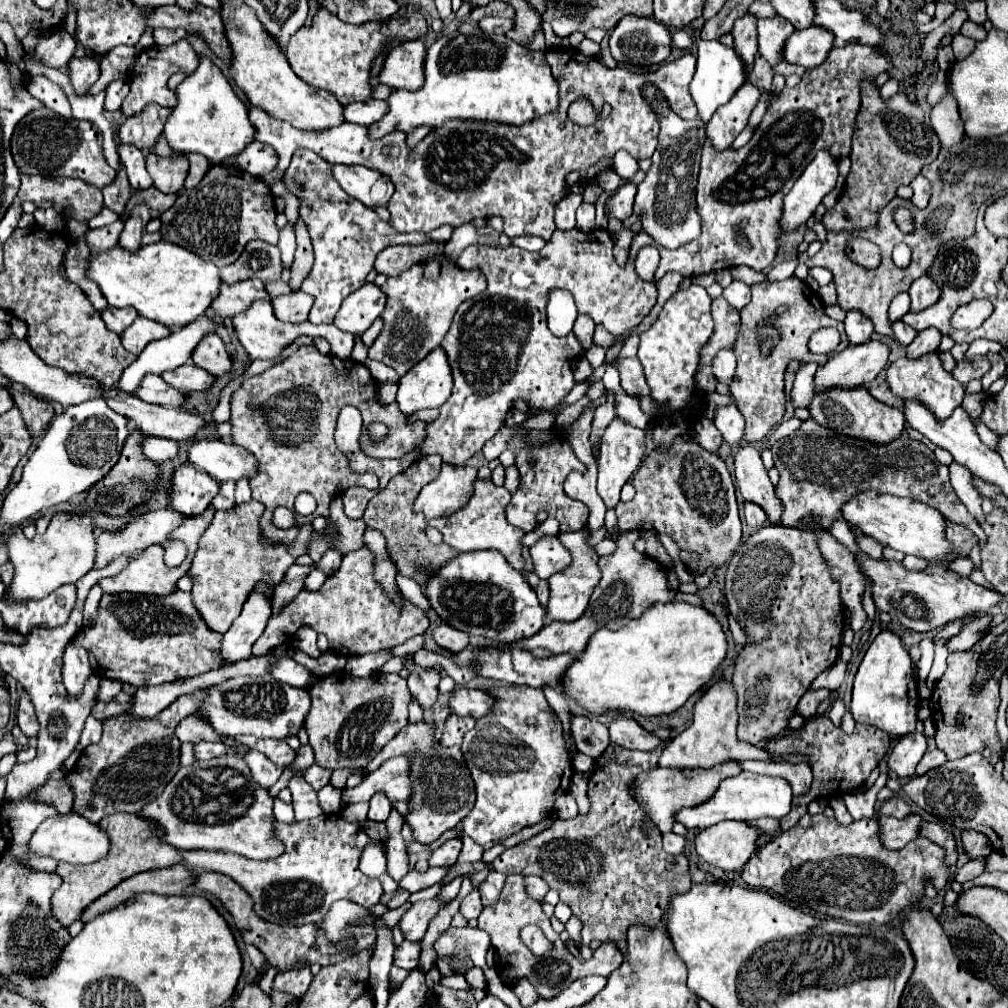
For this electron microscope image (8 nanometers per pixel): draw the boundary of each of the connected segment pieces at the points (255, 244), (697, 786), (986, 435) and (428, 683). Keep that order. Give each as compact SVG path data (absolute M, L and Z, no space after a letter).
M251 241L241 257L221 269L221 279L227 285L235 285L245 279L261 279L261 281L275 281L281 277L283 265L281 255L275 245L267 245L265 241Z
M737 761L721 763L711 769L661 769L659 767L651 773L641 773L635 779L631 793L645 807L651 821L655 821L655 825L663 833L669 833L671 827L675 825L675 813L679 813L679 809L701 805L703 801L707 801L707 797L711 797L711 793L715 793L715 789L719 789L721 781L725 781L727 777L733 777L735 773L741 773Z
M975 425L975 429L977 429L977 433L979 433L979 437L981 437L981 441L987 445L987 447L991 447L991 449L995 449L995 443L999 443L999 435L997 433L993 433L993 431L989 431L985 425Z
M411 661L407 663L407 669L411 671L409 675L409 691L415 697L415 701L421 705L421 709L431 709L439 697L439 681L441 675L435 671L425 671L417 665L413 665Z

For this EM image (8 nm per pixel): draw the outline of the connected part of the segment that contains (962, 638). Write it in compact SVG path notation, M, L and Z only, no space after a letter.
M979 615L979 617L971 619L969 623L963 623L961 631L955 637L947 639L947 643L945 643L947 651L949 653L959 653L959 651L971 649L975 643L979 643L979 633L987 629L989 621L991 621L991 615Z

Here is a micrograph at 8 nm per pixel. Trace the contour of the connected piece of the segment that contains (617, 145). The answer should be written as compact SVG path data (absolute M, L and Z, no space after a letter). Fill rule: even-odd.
M549 49L547 61L559 81L561 105L553 115L539 117L521 127L491 121L447 121L439 129L433 129L411 151L405 147L407 134L402 131L389 133L379 141L367 137L367 125L355 123L343 123L323 133L311 133L295 129L285 121L277 121L259 107L251 107L249 119L257 129L255 139L271 145L279 153L277 171L263 177L263 181L273 185L281 177L281 171L287 169L293 151L305 147L329 163L365 165L391 175L395 181L395 193L387 203L387 209L389 213L393 209L389 223L393 229L399 229L399 233L427 233L439 225L459 227L475 217L489 219L501 215L505 219L505 235L512 238L525 233L549 241L555 231L553 209L567 195L567 173L587 171L601 159L615 157L619 149L625 149L635 159L651 159L655 153L659 123L651 107L639 97L643 83L655 83L663 95L667 95L671 109L681 119L697 117L695 101L691 101L689 93L697 59L693 53L683 53L677 59L665 61L651 73L631 73L619 67L609 69L595 61L595 57L587 57L577 49ZM579 95L589 97L597 109L601 109L603 103L609 103L613 107L611 115L591 127L573 125L567 119L567 110L569 103Z

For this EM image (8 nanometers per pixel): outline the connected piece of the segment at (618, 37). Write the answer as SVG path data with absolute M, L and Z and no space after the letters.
M625 15L609 35L609 49L619 63L655 65L669 57L671 33L655 19Z

